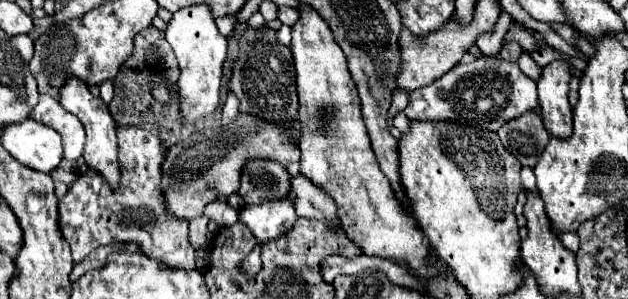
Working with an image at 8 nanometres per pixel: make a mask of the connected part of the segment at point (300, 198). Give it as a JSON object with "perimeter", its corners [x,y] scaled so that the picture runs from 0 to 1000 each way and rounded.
{"perimeter":[[[471,585],[463,605],[465,645],[470,652],[470,702],[475,726],[522,736],[527,756],[541,746],[537,686],[506,619],[484,585]]]}

